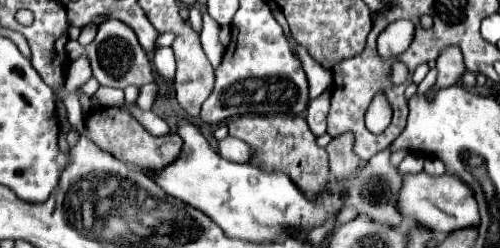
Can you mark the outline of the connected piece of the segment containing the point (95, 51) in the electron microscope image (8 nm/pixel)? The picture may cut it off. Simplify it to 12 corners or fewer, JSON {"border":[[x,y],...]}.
{"border":[[105,19],[85,47],[105,87],[153,81],[133,29]]}

